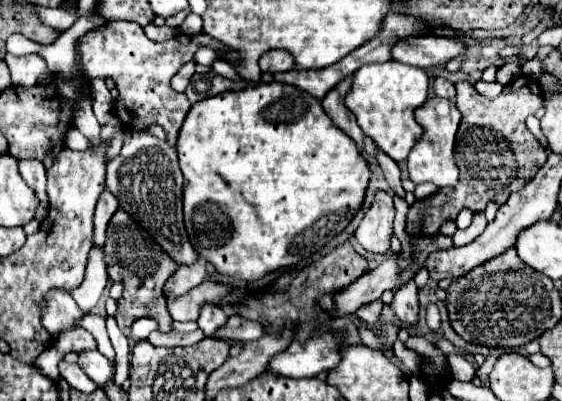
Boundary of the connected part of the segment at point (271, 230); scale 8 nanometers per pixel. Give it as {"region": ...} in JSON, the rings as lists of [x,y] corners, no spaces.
{"region":[[[261,82],[261,84],[249,86],[245,90],[229,90],[229,92],[217,94],[209,100],[201,100],[201,102],[193,104],[185,118],[185,124],[181,126],[181,132],[179,132],[177,154],[179,154],[179,166],[185,176],[183,212],[185,212],[185,226],[187,226],[193,248],[197,250],[197,254],[205,256],[217,268],[219,274],[225,274],[229,278],[247,280],[247,282],[259,280],[265,274],[275,272],[279,268],[293,266],[293,264],[301,262],[303,258],[309,258],[311,254],[319,252],[325,244],[329,244],[331,240],[325,240],[325,238],[335,238],[339,232],[343,232],[347,228],[347,224],[353,220],[355,212],[361,208],[361,204],[365,200],[365,190],[367,190],[369,178],[371,178],[371,170],[369,170],[365,156],[361,154],[357,144],[329,120],[321,102],[299,88],[281,84],[281,82],[269,82],[269,84]]]}

